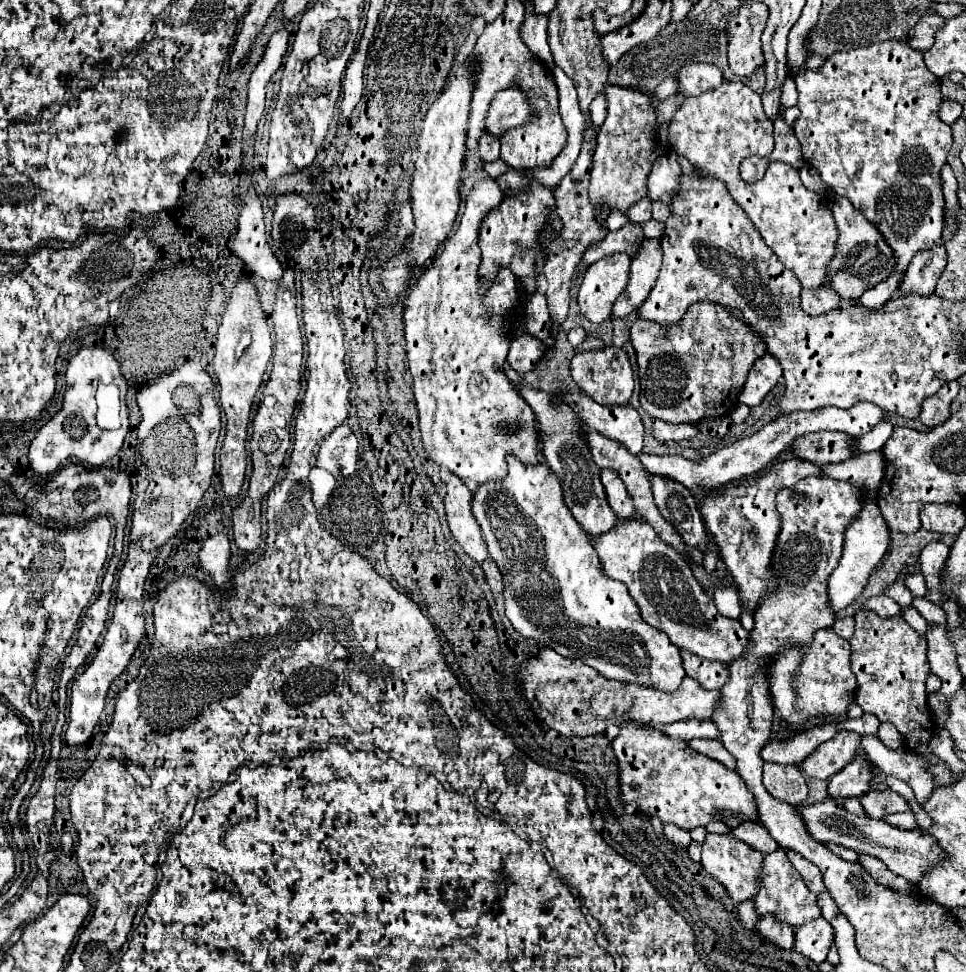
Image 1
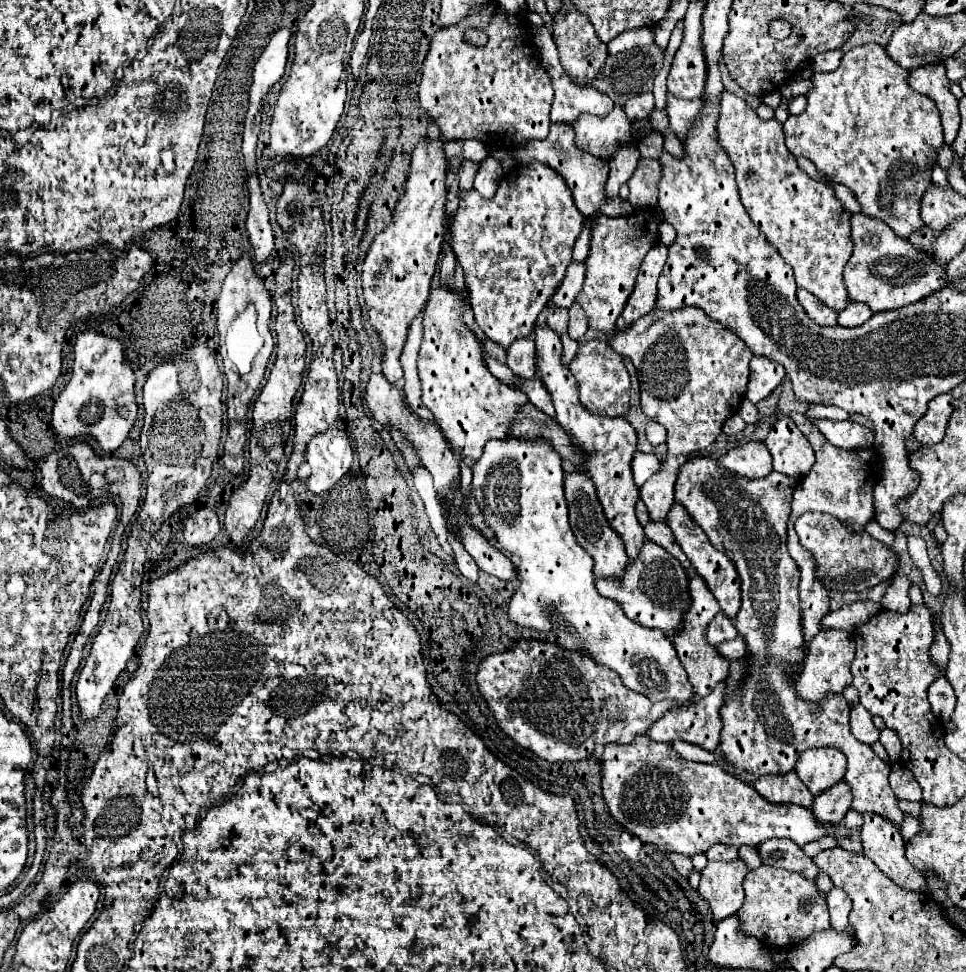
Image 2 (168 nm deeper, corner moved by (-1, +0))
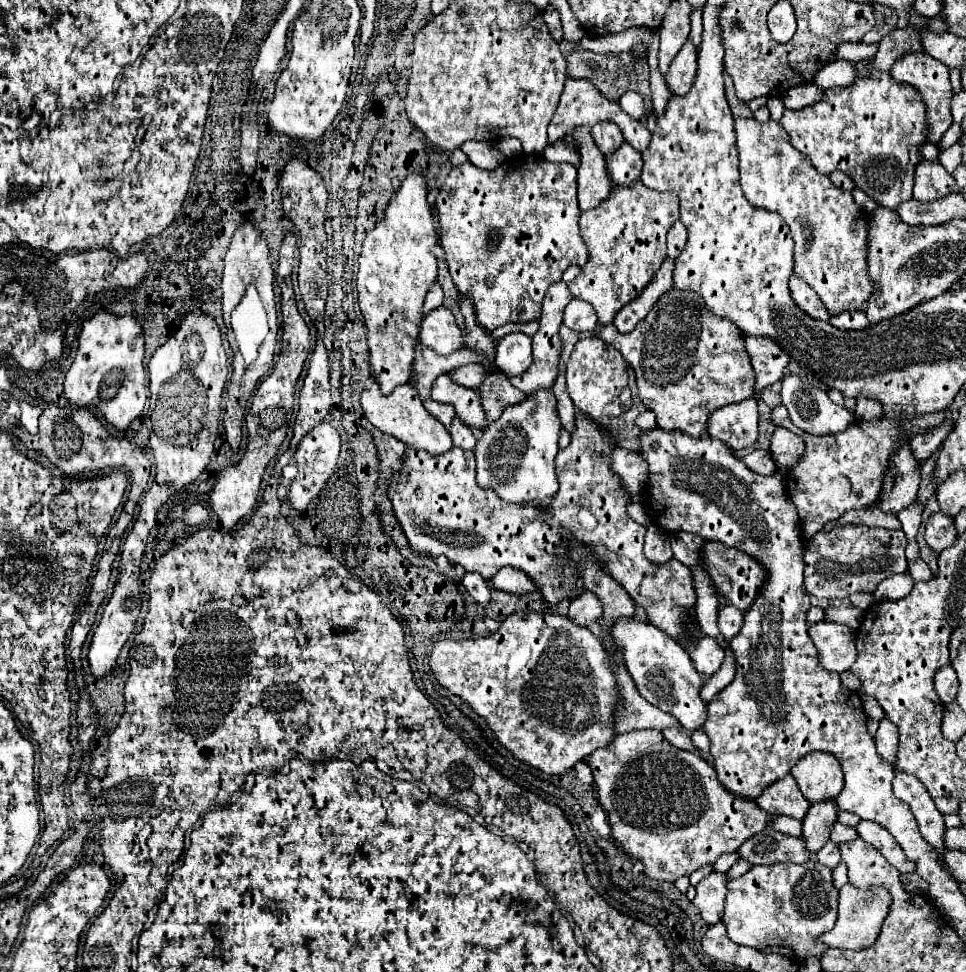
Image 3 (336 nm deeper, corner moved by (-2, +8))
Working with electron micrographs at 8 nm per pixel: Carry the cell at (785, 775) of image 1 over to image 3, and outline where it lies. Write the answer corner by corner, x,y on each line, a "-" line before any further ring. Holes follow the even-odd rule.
787,775
779,783
769,785
761,793
761,799
757,799
757,805
769,815
789,815
799,821
803,821
809,809
809,801
803,799
793,775

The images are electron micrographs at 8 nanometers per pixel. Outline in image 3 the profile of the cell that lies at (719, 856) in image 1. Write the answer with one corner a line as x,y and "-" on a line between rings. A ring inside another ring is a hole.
711,873
697,885
697,897
693,905
699,909
701,919
709,925
721,921
723,905
725,905
725,891
727,879
725,873

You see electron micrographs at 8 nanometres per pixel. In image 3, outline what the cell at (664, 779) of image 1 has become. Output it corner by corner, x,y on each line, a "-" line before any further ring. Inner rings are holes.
631,731
617,735
607,747
591,755
589,767
597,787
599,805
609,817
613,839
629,857
641,861
645,867
643,873
655,881
675,883
679,877
691,875
703,865
713,865
723,853
737,851
745,839
767,829
769,823
769,815
761,811
757,803
733,799
733,795
721,787
713,765
701,755
665,743
659,731

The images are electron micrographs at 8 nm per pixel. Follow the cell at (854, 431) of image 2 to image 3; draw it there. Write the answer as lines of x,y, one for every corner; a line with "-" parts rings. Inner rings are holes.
789,373
783,377
781,399
789,411
789,419
793,421
793,425
805,433
811,433
811,435
833,435
837,431
845,431
845,427
849,427
849,423
853,423
851,411
847,411
845,407
837,407
829,399
825,389
811,385
809,381
805,381
803,377
799,377
795,373

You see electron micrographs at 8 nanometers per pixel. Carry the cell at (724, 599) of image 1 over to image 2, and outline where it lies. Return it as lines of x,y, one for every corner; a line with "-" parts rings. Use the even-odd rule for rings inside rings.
678,501
672,503
670,511
668,511
668,517
666,517
666,523
668,527
672,529
674,537
676,537
676,543
682,547
682,551
688,555
690,563
694,565
694,569
704,577
704,581
708,583
712,595
716,595
722,611
734,619
736,613
738,613
738,607
740,607
740,579
738,579
738,573
736,573
736,567
730,563
730,559
722,553
722,551
716,551
710,543
708,543
708,537
704,535
704,531
690,519
686,507
682,507

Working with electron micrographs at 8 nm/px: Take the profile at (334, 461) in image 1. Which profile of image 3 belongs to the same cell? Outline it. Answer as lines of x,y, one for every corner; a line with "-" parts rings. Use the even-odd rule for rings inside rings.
321,423
319,427
315,427
313,431
309,431
301,441
299,447
295,451
295,463
297,463
297,477
293,479
289,493
287,493
287,501
297,509
297,511
305,511
307,505
311,503
313,497
319,495
321,487
327,483
327,479
331,477
331,473
337,469
337,459
341,453
341,439
337,435
337,431
329,425
329,423

